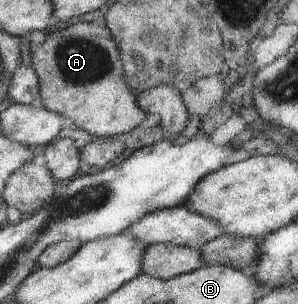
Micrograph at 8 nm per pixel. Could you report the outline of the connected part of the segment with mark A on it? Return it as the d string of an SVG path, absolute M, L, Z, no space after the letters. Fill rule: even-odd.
M80 22L56 32L46 34L42 44L32 50L34 65L31 67L40 80L39 105L67 116L74 124L95 137L115 136L137 128L147 113L137 102L138 94L128 87L124 79L124 66L119 47L112 32L105 25Z

